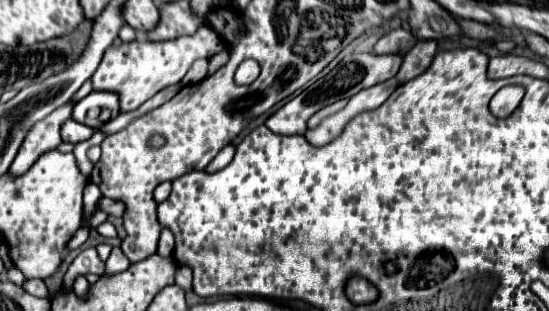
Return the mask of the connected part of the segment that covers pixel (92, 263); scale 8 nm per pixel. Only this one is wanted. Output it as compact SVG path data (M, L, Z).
M88 248L88 250L80 252L80 254L78 254L78 258L76 258L68 268L63 278L61 290L62 292L72 290L74 280L79 275L86 276L88 272L92 272L92 274L102 276L102 274L104 274L104 270L106 270L106 264L98 258L96 248Z

